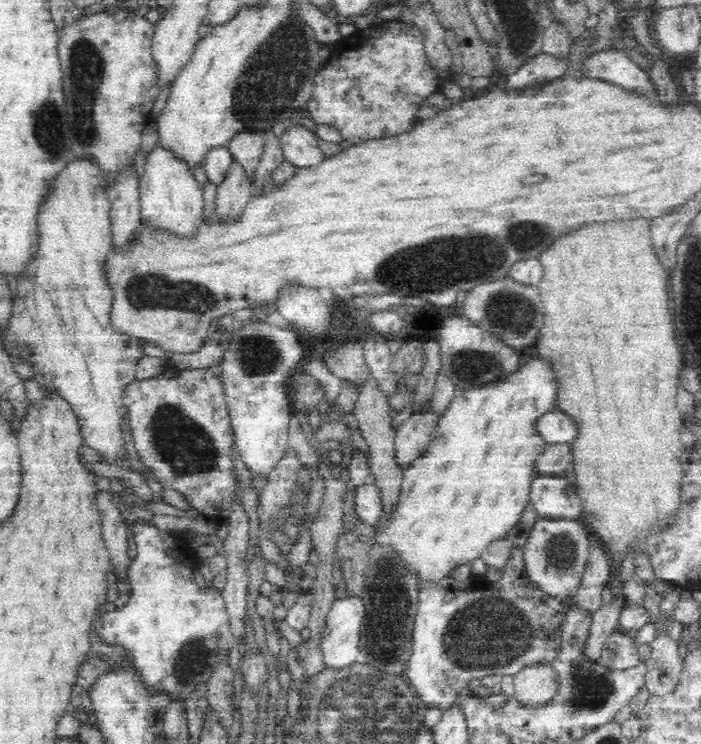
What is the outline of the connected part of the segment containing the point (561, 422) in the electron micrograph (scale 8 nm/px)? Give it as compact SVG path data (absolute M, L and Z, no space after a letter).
M553 407L535 416L531 422L533 433L545 443L564 443L575 433L568 416Z

